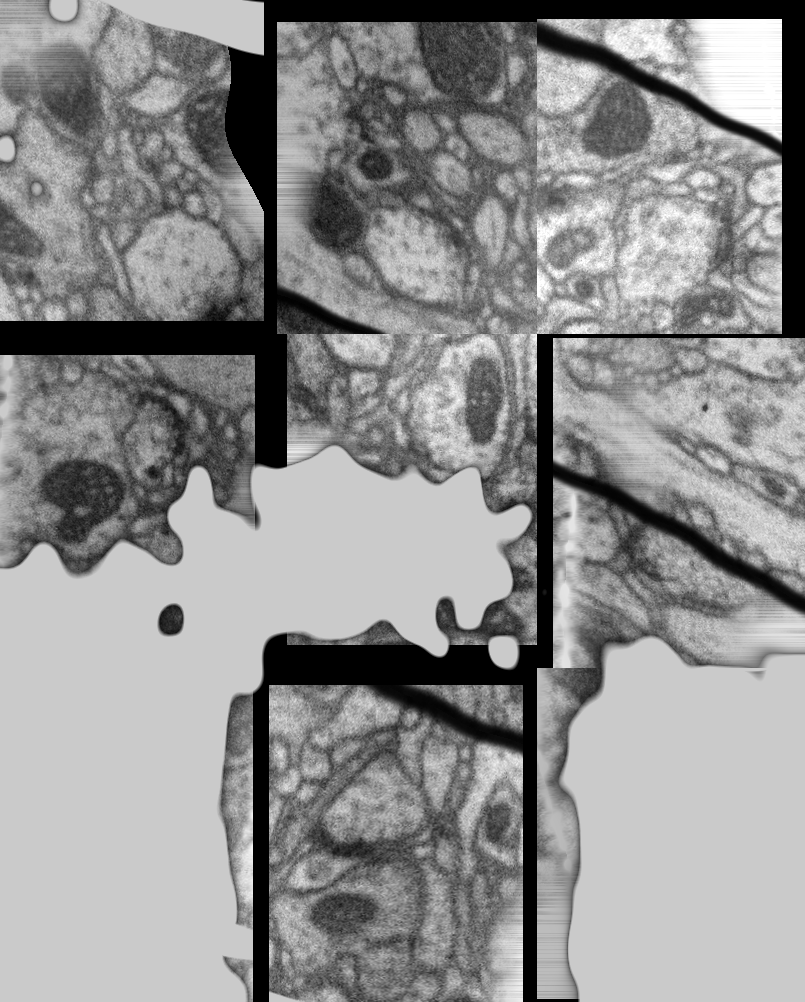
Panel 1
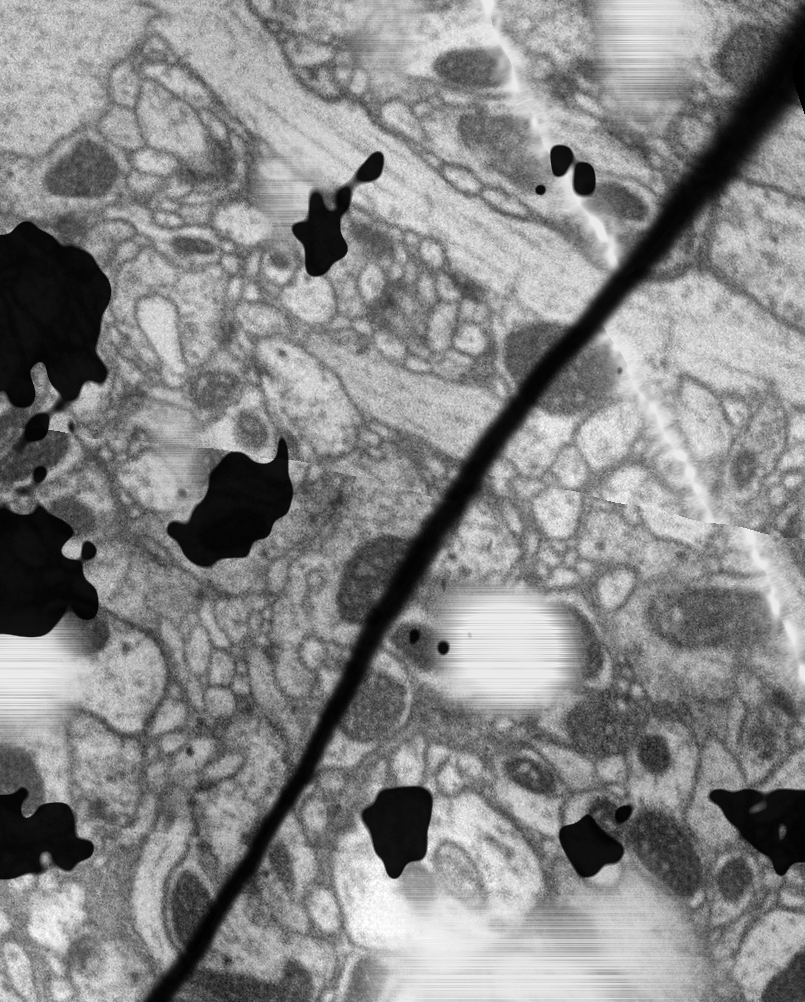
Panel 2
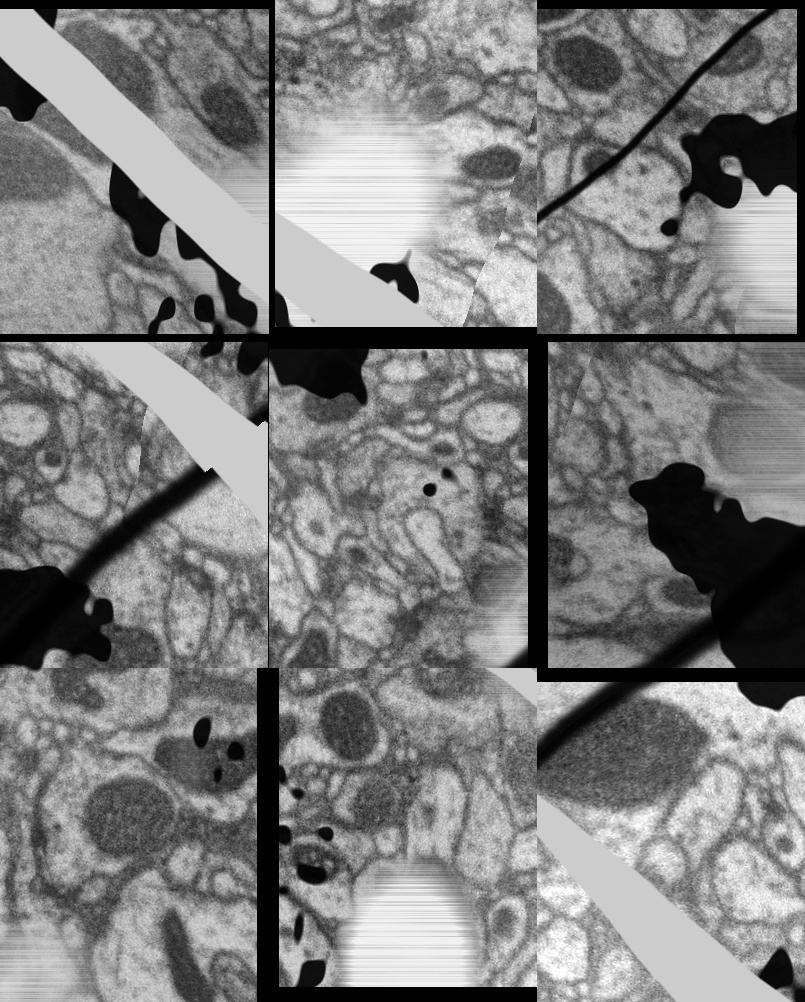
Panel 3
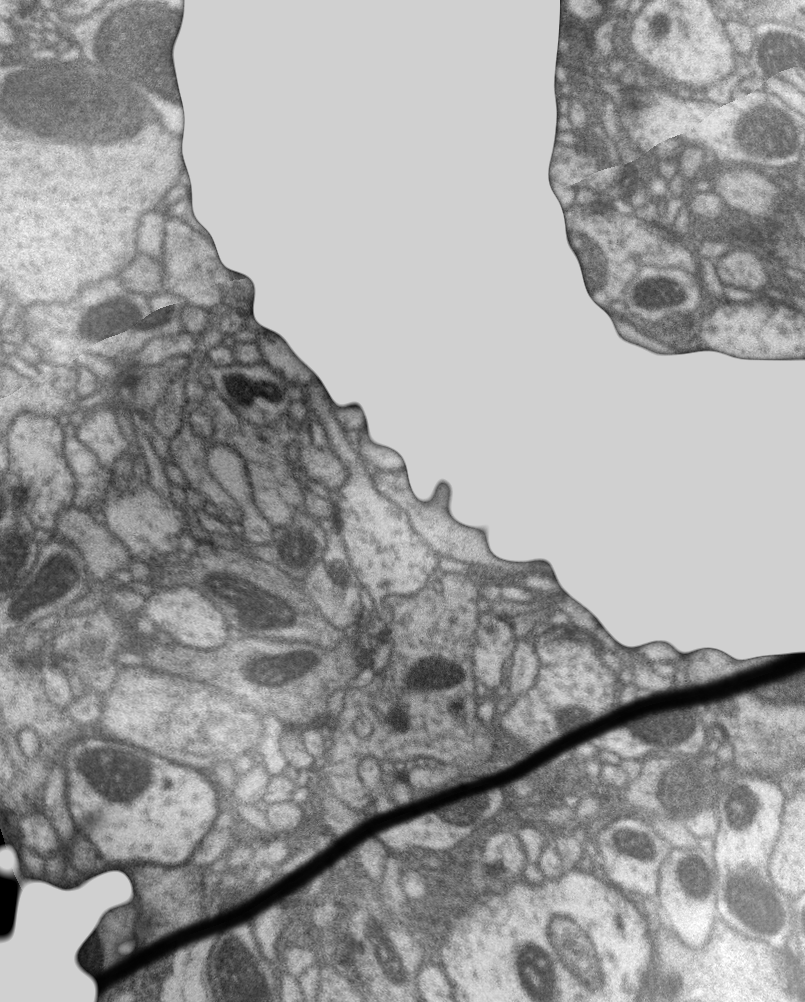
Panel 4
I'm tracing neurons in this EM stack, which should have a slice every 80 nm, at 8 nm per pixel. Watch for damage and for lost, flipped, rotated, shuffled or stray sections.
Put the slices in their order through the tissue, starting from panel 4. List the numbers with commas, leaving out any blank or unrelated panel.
4, 2, 3, 1

